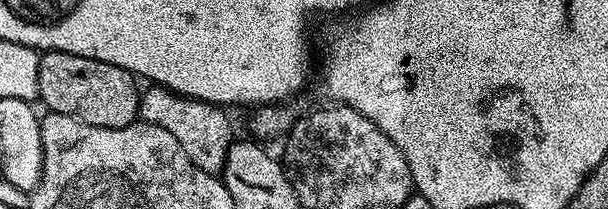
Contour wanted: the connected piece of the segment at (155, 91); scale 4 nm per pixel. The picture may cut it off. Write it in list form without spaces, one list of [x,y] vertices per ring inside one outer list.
[[[158,85],[145,87],[138,101],[138,115],[143,123],[161,126],[168,133],[175,135],[176,142],[184,148],[192,164],[205,173],[214,175],[221,173],[227,150],[234,140],[232,124],[225,112],[227,111],[221,105],[188,99]]]

